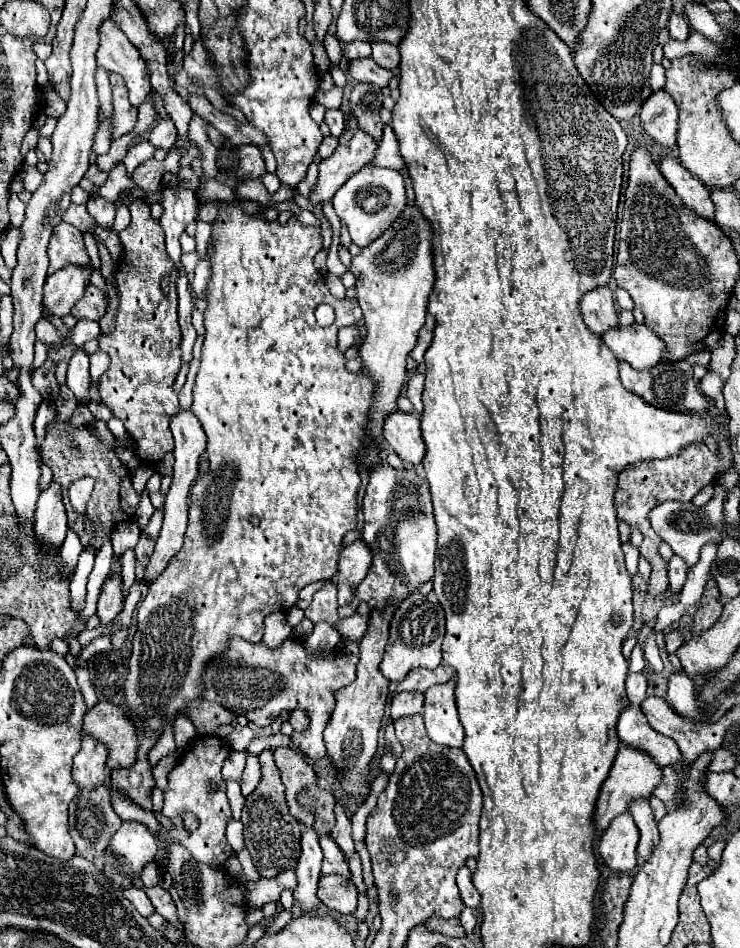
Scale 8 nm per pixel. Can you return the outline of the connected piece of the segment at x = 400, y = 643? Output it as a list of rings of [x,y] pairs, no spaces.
[[[415,592],[415,596],[409,596],[407,600],[403,600],[403,604],[397,606],[391,626],[389,626],[389,642],[385,646],[385,656],[379,664],[381,674],[389,680],[389,682],[401,682],[413,668],[417,666],[425,666],[425,668],[437,668],[441,664],[441,642],[445,636],[445,614],[443,608],[439,604],[439,600],[433,596],[433,592],[429,596]]]

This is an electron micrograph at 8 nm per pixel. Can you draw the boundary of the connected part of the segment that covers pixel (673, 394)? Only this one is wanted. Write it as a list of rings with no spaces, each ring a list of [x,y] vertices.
[[[695,352],[683,360],[663,362],[663,364],[657,364],[657,368],[647,368],[647,370],[635,370],[627,362],[621,362],[619,372],[621,372],[623,386],[627,390],[631,390],[633,394],[641,396],[651,406],[659,406],[659,408],[671,410],[671,412],[705,414],[709,408],[709,400],[705,398],[705,394],[699,392],[697,382],[693,380],[693,364],[695,362],[709,362],[709,360],[711,360],[709,352]]]

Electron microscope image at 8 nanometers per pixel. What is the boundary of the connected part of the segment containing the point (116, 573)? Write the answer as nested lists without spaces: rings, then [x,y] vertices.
[[[113,556],[113,566],[109,576],[105,578],[97,602],[97,616],[101,618],[101,624],[111,624],[115,616],[123,610],[123,576],[121,576],[121,562],[117,556]]]

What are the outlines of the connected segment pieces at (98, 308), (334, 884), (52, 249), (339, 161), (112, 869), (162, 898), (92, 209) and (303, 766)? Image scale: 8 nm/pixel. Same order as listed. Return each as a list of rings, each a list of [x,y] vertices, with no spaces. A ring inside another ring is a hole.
[[[93,284],[87,286],[83,298],[73,306],[71,314],[81,320],[99,320],[103,314],[105,314],[105,296],[99,288],[95,288]]]
[[[321,876],[317,896],[327,908],[339,914],[353,914],[357,910],[357,890],[353,882],[343,876]]]
[[[61,222],[55,226],[49,240],[49,274],[67,264],[87,266],[89,256],[83,244],[83,234],[75,226]]]
[[[357,128],[347,144],[339,144],[329,158],[321,160],[317,188],[315,192],[311,192],[309,200],[317,208],[321,208],[321,202],[331,200],[337,188],[341,188],[345,180],[349,180],[363,166],[371,164],[377,148],[379,148],[379,140]]]
[[[123,822],[121,828],[113,834],[109,848],[105,850],[105,876],[113,880],[113,884],[117,888],[125,888],[121,886],[121,878],[135,878],[141,874],[143,866],[147,862],[155,860],[155,852],[157,852],[157,838],[149,832],[149,828],[141,822]]]
[[[153,886],[153,888],[143,888],[151,900],[151,904],[155,906],[155,910],[165,918],[165,920],[171,920],[175,926],[183,928],[179,924],[179,918],[175,916],[175,904],[171,904],[171,896],[167,890],[163,890],[161,886]]]
[[[89,198],[87,200],[87,212],[101,224],[101,226],[113,226],[115,218],[115,204],[105,198]]]
[[[277,748],[275,750],[275,764],[281,770],[281,780],[287,788],[287,806],[291,810],[291,816],[299,818],[303,824],[313,824],[315,814],[297,802],[297,794],[303,788],[317,784],[317,774],[303,760],[303,756],[291,748]]]

